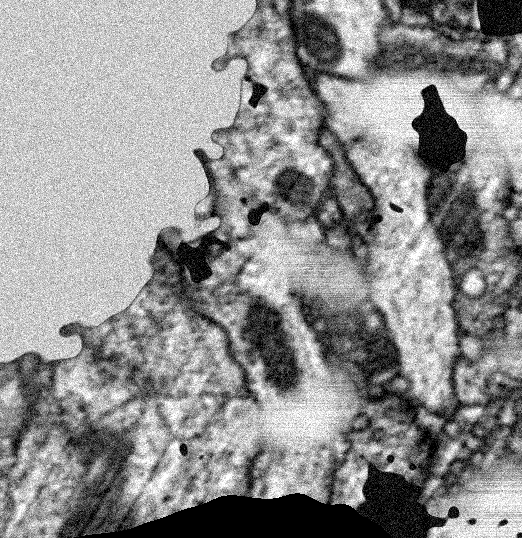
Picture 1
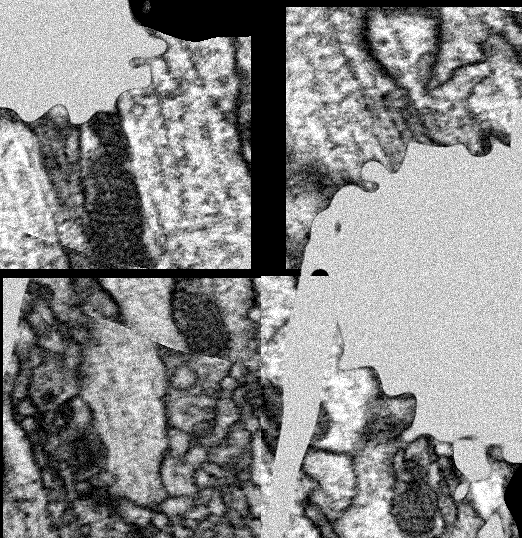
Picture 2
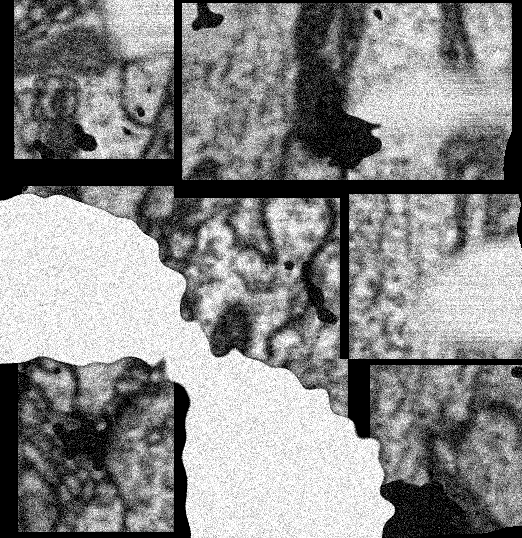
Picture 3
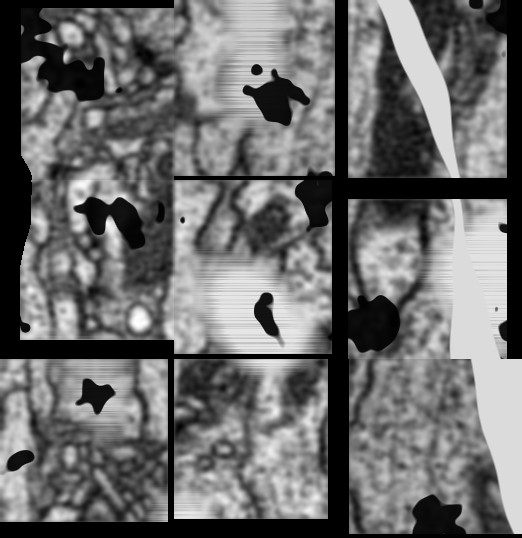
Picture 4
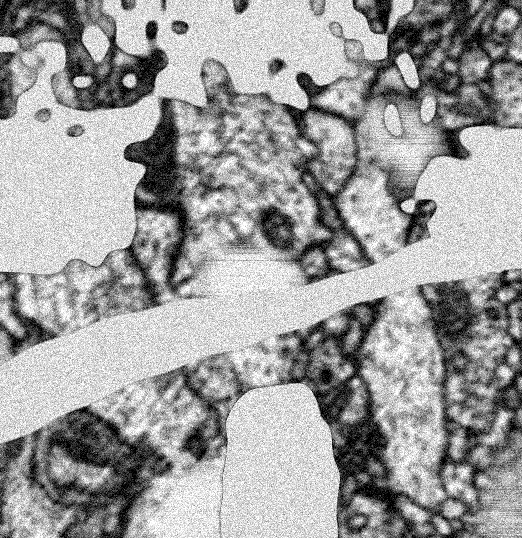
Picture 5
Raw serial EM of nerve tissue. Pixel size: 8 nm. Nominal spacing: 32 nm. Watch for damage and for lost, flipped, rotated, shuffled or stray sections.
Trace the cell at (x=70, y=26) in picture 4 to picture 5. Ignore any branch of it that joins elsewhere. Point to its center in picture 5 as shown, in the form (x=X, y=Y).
(x=504, y=24)

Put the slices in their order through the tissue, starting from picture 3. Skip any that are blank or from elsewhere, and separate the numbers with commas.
3, 4, 1, 2, 5

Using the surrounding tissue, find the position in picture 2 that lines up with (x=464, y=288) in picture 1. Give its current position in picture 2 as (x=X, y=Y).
(x=175, y=382)

